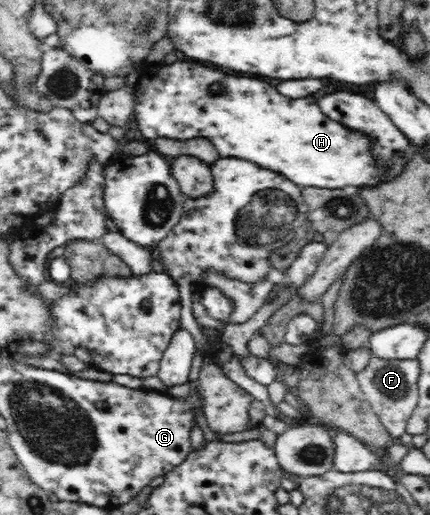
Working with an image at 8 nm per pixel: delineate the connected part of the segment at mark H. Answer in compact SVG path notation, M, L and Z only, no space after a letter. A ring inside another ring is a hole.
M181 60L170 65L167 65L165 63L159 65L146 64L143 70L140 72L139 79L136 81L133 89L135 97L134 113L136 116L136 125L138 126L138 130L140 130L140 134L142 134L142 137L145 138L148 143L160 137L166 137L167 139L176 139L177 141L186 141L186 139L194 139L196 137L206 137L206 139L210 139L210 141L216 145L216 149L218 149L218 153L220 153L222 157L240 157L240 159L248 159L248 161L254 161L254 163L258 163L258 165L266 167L266 169L272 169L272 171L276 171L276 173L280 173L280 175L288 177L288 179L290 179L290 181L294 181L296 185L302 185L301 188L372 188L376 185L389 183L388 180L392 181L394 178L398 177L399 174L402 174L405 165L409 163L410 156L408 158L395 158L395 161L393 162L393 169L388 174L383 174L380 176L378 169L370 169L370 165L376 164L370 163L370 153L366 153L366 141L370 141L370 139L368 139L364 133L352 131L352 129L346 129L344 125L338 125L336 121L328 119L324 113L320 113L320 109L318 109L318 105L316 105L316 99L314 99L312 95L308 95L308 97L300 97L300 99L288 99L288 97L284 97L284 95L278 95L274 87L274 83L267 81L258 81L258 78L250 79L250 77L236 77L231 76L229 73L220 73L220 71L208 69L208 67L204 67L204 65L198 65L198 63L194 63L194 60ZM214 82L220 82L220 84L226 87L226 89L222 89L222 95L212 95L211 91L209 91L208 87L210 87L210 85L212 85ZM370 173L374 173L374 175L376 175L372 181L370 181Z

